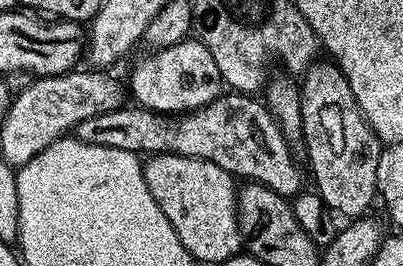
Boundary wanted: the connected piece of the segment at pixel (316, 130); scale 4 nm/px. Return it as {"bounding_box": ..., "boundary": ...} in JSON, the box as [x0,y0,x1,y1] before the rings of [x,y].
{"bounding_box":[299,60,383,220],"boundary":[[[318,60],[305,71],[303,77],[300,79],[299,87],[301,89],[301,115],[303,116],[303,136],[305,137],[305,144],[303,147],[304,153],[309,153],[309,166],[313,169],[313,182],[316,193],[321,195],[322,200],[327,203],[331,209],[338,215],[346,214],[346,219],[352,220],[362,217],[366,213],[365,210],[372,204],[373,200],[378,197],[376,186],[376,173],[378,171],[379,158],[383,149],[383,143],[378,138],[375,131],[369,126],[369,121],[365,118],[365,114],[359,108],[359,104],[355,100],[355,92],[351,92],[351,84],[343,76],[343,72],[337,67],[336,62],[332,60]]]}

